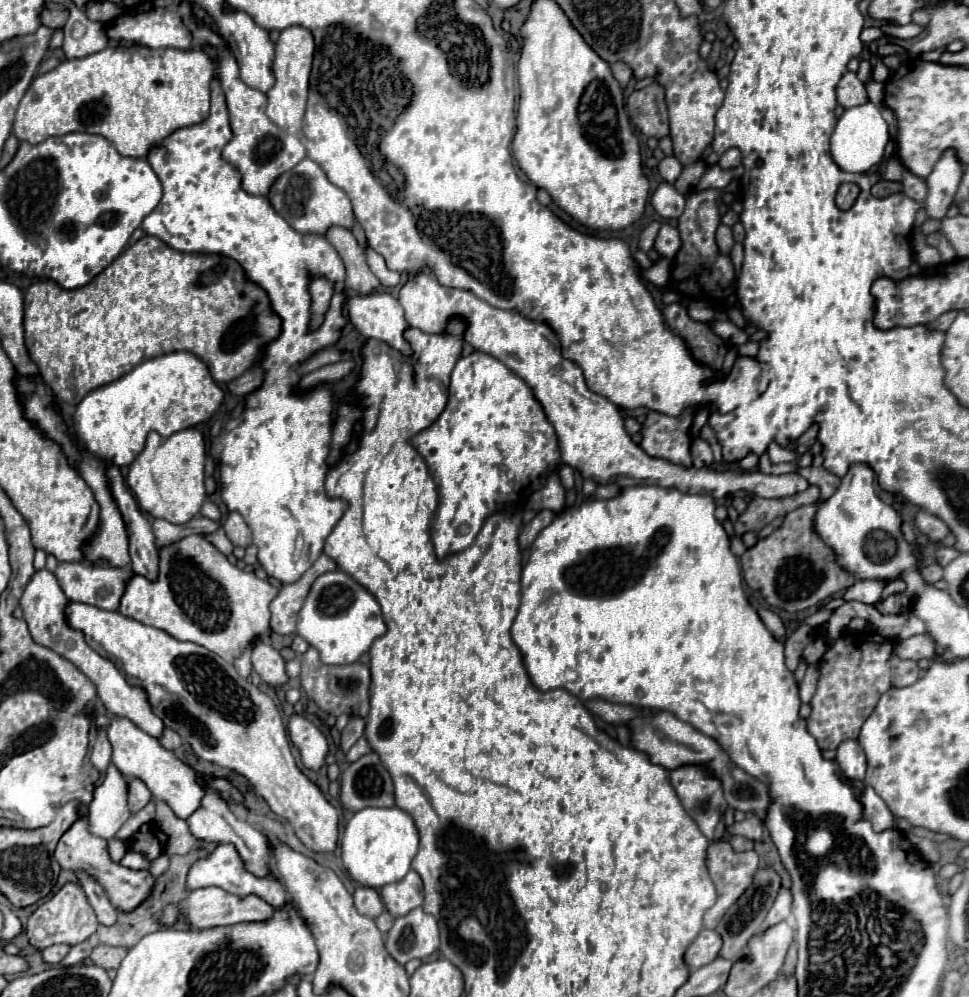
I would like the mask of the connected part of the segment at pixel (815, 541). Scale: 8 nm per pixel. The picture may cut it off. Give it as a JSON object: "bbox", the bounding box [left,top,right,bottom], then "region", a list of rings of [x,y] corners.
{"bbox":[740,505,854,613],"region":[[[804,505],[784,517],[784,523],[766,539],[760,539],[754,547],[746,549],[740,557],[742,575],[750,589],[760,591],[770,607],[796,613],[808,607],[816,607],[830,595],[854,585],[854,575],[844,571],[836,563],[836,555],[814,533],[812,519],[818,505]]]}

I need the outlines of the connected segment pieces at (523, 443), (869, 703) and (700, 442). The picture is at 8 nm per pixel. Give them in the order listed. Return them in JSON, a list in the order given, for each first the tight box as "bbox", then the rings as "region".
[{"bbox":[412,351,560,559],"region":[[[482,351],[462,357],[456,363],[444,413],[436,419],[436,423],[420,431],[412,439],[412,445],[426,459],[430,475],[438,485],[438,511],[432,519],[430,533],[436,555],[440,559],[470,547],[476,533],[494,511],[502,509],[504,503],[516,503],[528,493],[538,491],[544,485],[546,475],[560,463],[554,427],[548,423],[530,387],[496,357]]]},{"bbox":[808,635,918,749],"region":[[[872,635],[866,641],[854,641],[850,637],[840,637],[828,647],[820,661],[820,681],[818,689],[810,701],[812,713],[808,717],[808,731],[816,737],[820,749],[836,749],[846,739],[856,739],[860,727],[874,711],[882,693],[892,685],[908,687],[918,679],[916,661],[898,659],[890,641],[880,635]]]},{"bbox":[692,439,714,469],"region":[[[694,439],[692,441],[692,465],[696,469],[700,467],[710,467],[714,463],[714,457],[712,457],[712,447],[704,441],[704,439]]]}]

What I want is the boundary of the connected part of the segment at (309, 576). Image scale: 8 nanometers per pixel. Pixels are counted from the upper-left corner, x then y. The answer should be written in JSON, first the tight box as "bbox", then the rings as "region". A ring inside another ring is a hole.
{"bbox":[270,555,336,635],"region":[[[320,555],[314,565],[296,581],[290,585],[284,585],[282,591],[276,595],[276,599],[270,605],[272,617],[270,617],[270,631],[280,635],[290,635],[296,629],[296,615],[300,607],[304,605],[304,599],[310,591],[312,581],[328,571],[336,571],[336,563],[332,563],[330,557]]]}

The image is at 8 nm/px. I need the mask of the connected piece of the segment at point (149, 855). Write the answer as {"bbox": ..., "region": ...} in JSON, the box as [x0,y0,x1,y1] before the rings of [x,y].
{"bbox":[128,823,168,861],"region":[[[144,823],[130,839],[128,839],[128,849],[142,853],[148,861],[158,859],[168,843],[168,835],[162,829],[156,829],[156,823]]]}

